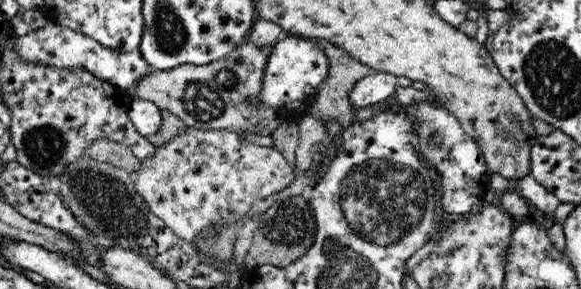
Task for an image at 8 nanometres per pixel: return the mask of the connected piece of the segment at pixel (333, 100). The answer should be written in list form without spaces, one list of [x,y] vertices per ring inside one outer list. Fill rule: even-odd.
[[[322,38],[312,40],[317,41],[323,47],[323,52],[327,54],[329,70],[326,79],[317,87],[315,98],[310,102],[307,111],[313,116],[322,118],[322,122],[326,122],[326,124],[331,125],[332,122],[338,122],[342,127],[347,127],[353,121],[353,112],[350,107],[348,93],[352,91],[356,81],[362,79],[365,75],[373,73],[373,70],[363,63],[356,61],[356,59],[349,57],[347,51],[344,51],[344,49],[328,40]]]

